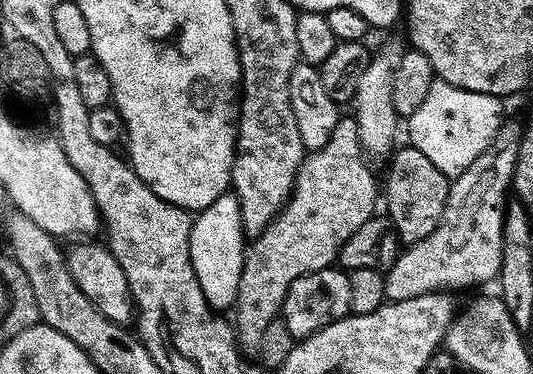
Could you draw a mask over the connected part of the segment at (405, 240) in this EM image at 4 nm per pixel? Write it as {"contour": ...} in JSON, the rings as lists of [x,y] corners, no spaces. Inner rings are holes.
{"contour":[[[410,143],[396,148],[390,154],[391,166],[387,169],[387,209],[386,216],[391,218],[400,242],[404,246],[417,243],[437,227],[445,211],[447,196],[451,190],[451,181],[437,166],[421,155]]]}

